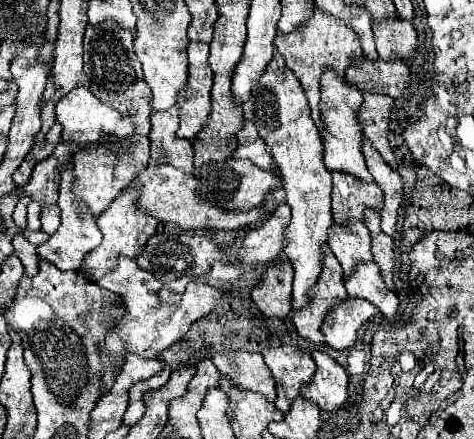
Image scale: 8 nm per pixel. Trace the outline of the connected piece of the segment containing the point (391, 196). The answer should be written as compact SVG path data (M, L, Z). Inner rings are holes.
M364 139L362 145L362 155L366 159L368 171L374 175L374 181L380 185L384 191L384 205L380 209L380 219L382 219L382 231L386 235L394 235L394 225L398 217L398 207L402 199L402 179L400 175L382 159L382 155Z

